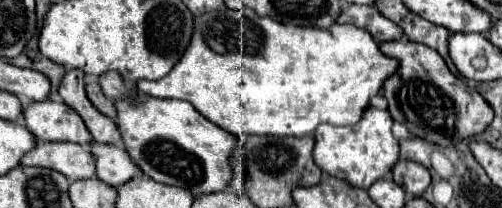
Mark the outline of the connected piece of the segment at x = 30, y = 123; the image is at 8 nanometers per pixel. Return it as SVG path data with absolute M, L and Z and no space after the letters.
M35 101L23 107L25 127L37 141L73 141L87 145L91 135L83 119L63 101Z

